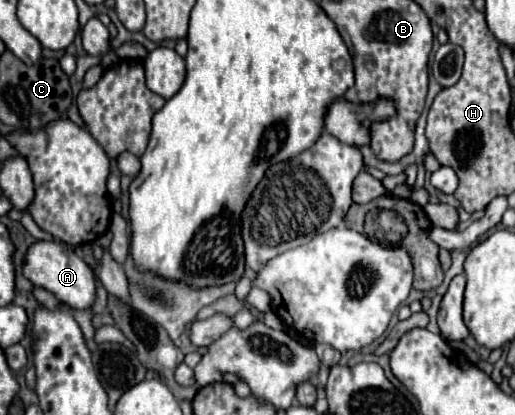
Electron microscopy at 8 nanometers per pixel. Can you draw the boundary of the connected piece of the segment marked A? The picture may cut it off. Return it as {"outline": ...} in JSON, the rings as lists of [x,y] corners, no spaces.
{"outline":[[[37,241],[29,251],[27,251],[27,261],[23,267],[23,273],[35,287],[43,287],[51,291],[61,303],[69,305],[75,311],[91,309],[97,299],[97,285],[95,285],[95,273],[93,269],[75,255],[73,249],[69,249],[65,243],[53,241]]]}

